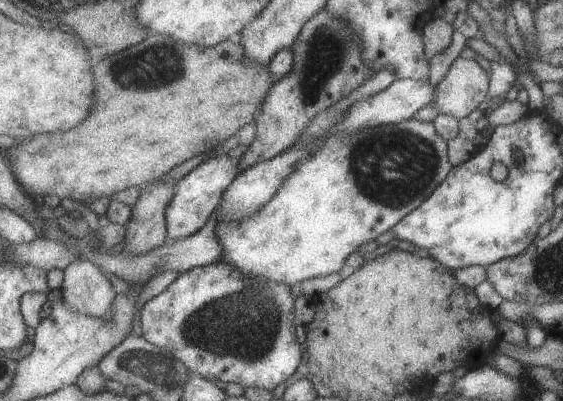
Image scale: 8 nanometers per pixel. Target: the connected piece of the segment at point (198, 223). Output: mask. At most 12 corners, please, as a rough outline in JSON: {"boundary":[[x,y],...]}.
{"boundary":[[219,155],[177,184],[169,237],[197,234],[243,174],[241,157]]}

